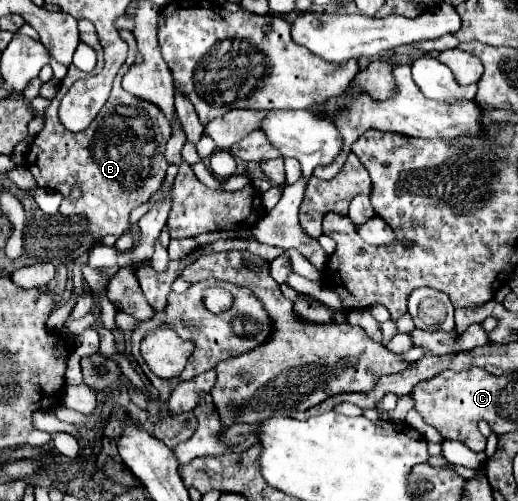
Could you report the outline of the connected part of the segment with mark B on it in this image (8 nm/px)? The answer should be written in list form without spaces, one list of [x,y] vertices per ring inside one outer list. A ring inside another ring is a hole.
[[[120,30],[120,38],[130,46],[128,60],[120,68],[120,74],[116,74],[112,94],[96,120],[86,130],[76,134],[62,126],[58,118],[58,106],[70,88],[72,78],[76,78],[76,74],[70,72],[60,82],[56,98],[44,110],[44,128],[38,132],[26,154],[26,166],[30,168],[36,186],[56,190],[64,196],[60,204],[62,216],[76,216],[76,212],[80,212],[80,216],[88,220],[128,218],[132,208],[148,202],[166,178],[168,162],[164,158],[164,146],[172,128],[168,126],[168,118],[160,114],[158,106],[144,102],[142,98],[136,98],[122,88],[122,76],[136,58],[136,40],[130,30]],[[74,184],[82,190],[82,198],[78,202],[68,200],[70,188]]]

